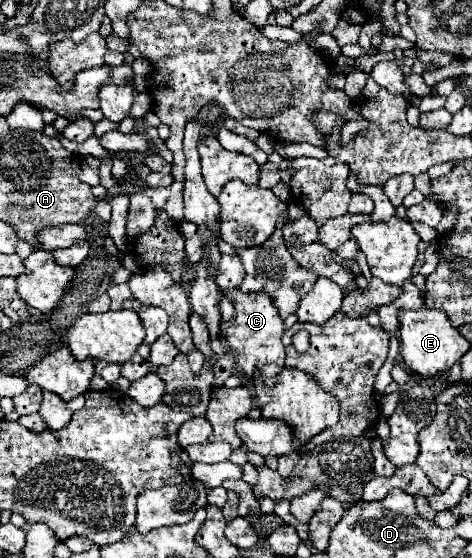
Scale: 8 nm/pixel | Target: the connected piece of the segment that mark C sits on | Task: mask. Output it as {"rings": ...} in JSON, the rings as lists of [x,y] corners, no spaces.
{"rings":[[[238,288],[232,290],[220,290],[224,298],[232,300],[236,318],[234,320],[222,320],[220,332],[226,338],[230,350],[234,352],[236,366],[244,376],[252,376],[254,370],[260,372],[262,380],[272,386],[276,382],[276,374],[280,372],[280,366],[284,366],[284,320],[276,310],[274,300],[266,292],[242,292]]]}

